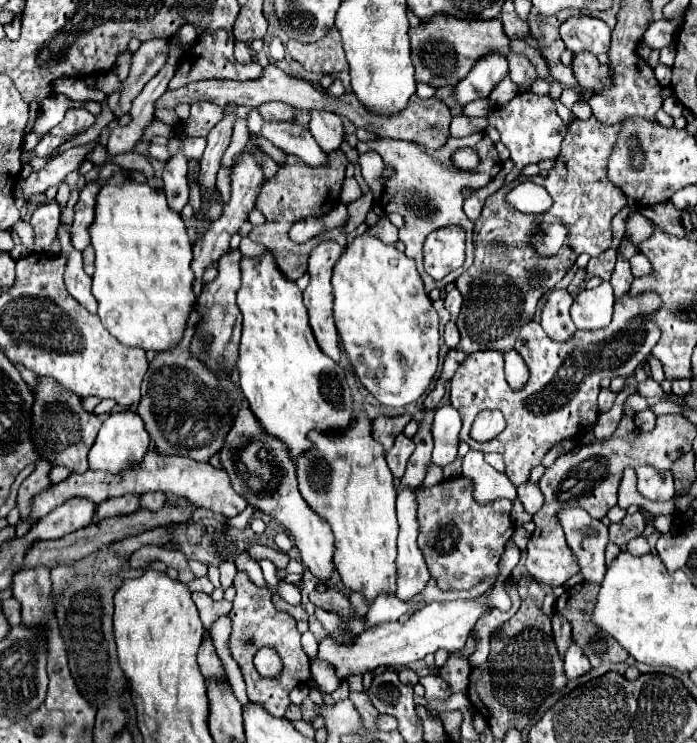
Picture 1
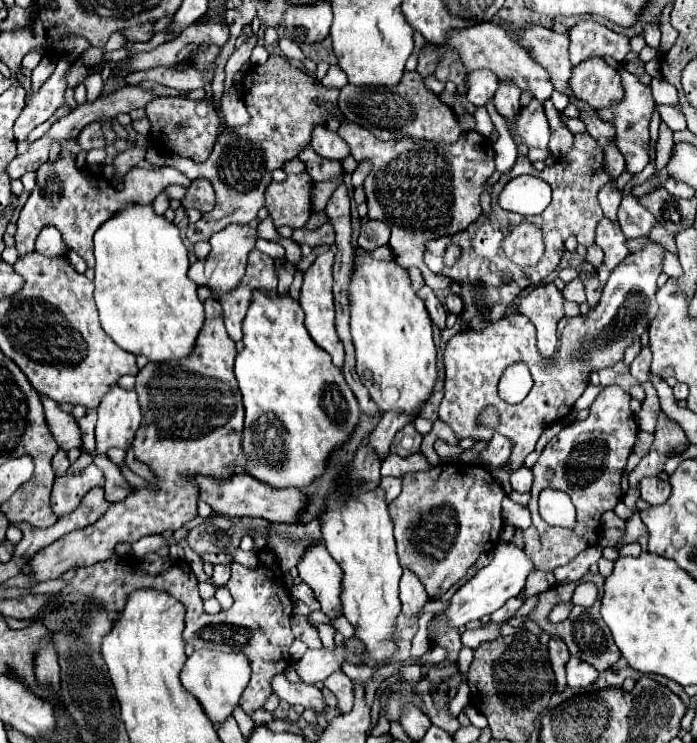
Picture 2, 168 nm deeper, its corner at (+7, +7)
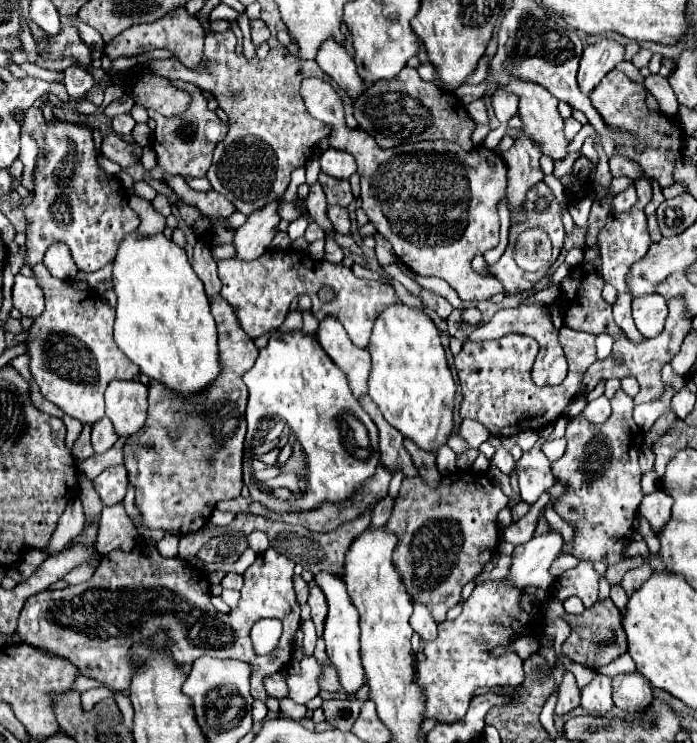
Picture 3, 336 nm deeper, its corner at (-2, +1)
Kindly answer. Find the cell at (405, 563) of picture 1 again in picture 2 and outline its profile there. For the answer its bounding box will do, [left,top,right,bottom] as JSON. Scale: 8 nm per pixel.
[400,569,428,615]

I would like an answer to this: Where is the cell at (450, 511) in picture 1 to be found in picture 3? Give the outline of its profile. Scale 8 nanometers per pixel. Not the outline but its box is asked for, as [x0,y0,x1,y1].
[387,471,507,623]

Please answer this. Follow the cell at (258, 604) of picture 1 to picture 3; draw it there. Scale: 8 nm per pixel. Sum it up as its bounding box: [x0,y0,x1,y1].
[17,541,299,699]

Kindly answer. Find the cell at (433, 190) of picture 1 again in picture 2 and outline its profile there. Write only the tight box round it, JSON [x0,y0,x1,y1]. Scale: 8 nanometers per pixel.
[338,121,494,289]

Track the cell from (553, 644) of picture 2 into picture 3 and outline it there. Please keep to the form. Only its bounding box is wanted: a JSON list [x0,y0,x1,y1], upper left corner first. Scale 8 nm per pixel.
[555,673,579,715]

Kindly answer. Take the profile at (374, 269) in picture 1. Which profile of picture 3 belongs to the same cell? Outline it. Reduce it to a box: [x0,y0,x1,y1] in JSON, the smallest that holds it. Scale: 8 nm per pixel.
[369,305,455,453]

